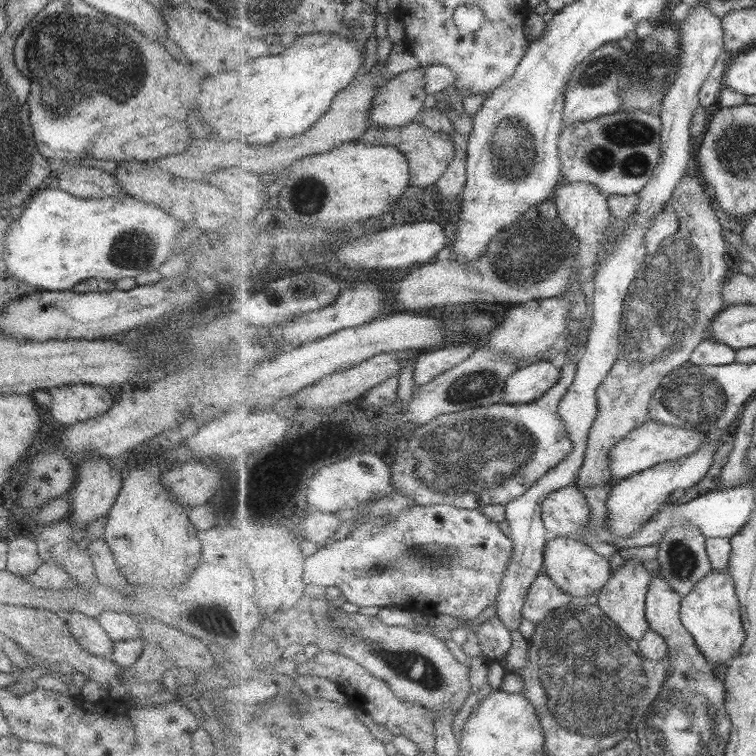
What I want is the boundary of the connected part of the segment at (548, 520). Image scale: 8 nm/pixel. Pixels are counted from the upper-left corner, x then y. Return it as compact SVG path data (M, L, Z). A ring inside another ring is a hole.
M577 484L552 492L542 506L544 520L551 538L571 538L589 524L591 508Z

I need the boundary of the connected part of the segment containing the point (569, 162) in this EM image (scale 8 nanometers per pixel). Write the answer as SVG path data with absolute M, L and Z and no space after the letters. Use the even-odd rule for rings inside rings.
M623 111L564 127L560 136L565 182L593 183L606 195L639 195L656 174L662 153L663 123L660 115Z

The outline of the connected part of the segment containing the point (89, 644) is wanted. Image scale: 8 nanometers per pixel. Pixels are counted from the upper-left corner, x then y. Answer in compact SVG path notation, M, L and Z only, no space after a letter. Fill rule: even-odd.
M69 609L64 611L64 619L70 635L83 650L109 660L112 640L106 635L96 619Z

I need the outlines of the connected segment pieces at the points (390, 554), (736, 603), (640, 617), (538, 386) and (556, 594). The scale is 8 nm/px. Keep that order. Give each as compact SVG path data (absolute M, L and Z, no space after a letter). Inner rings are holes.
M451 504L437 505L413 505L408 511L403 511L397 516L391 516L392 521L386 523L384 527L377 527L371 522L360 522L356 528L351 531L351 536L347 536L341 542L335 542L331 548L319 550L317 554L306 557L304 581L307 584L317 584L326 586L337 586L343 596L349 603L355 604L357 607L362 606L398 606L410 610L432 610L431 616L435 615L451 615L457 620L471 620L477 618L487 606L491 604L496 606L497 598L501 594L500 586L504 576L507 575L509 563L511 563L512 552L514 549L513 539L511 536L503 533L503 530L497 526L497 522L491 520L482 510L466 508L457 508Z
M729 568L712 570L693 588L691 594L682 598L681 618L685 628L695 637L697 646L713 666L729 664L739 654L748 634L744 627L740 596Z
M638 559L625 560L623 567L614 572L609 582L601 589L597 604L601 610L633 640L643 640L650 629L646 615L646 602L652 576L643 568Z
M541 361L513 373L506 381L504 402L529 404L543 398L561 378L561 370L551 362Z
M543 569L529 589L522 614L524 618L537 625L549 613L574 601L576 599L559 588L556 581Z

